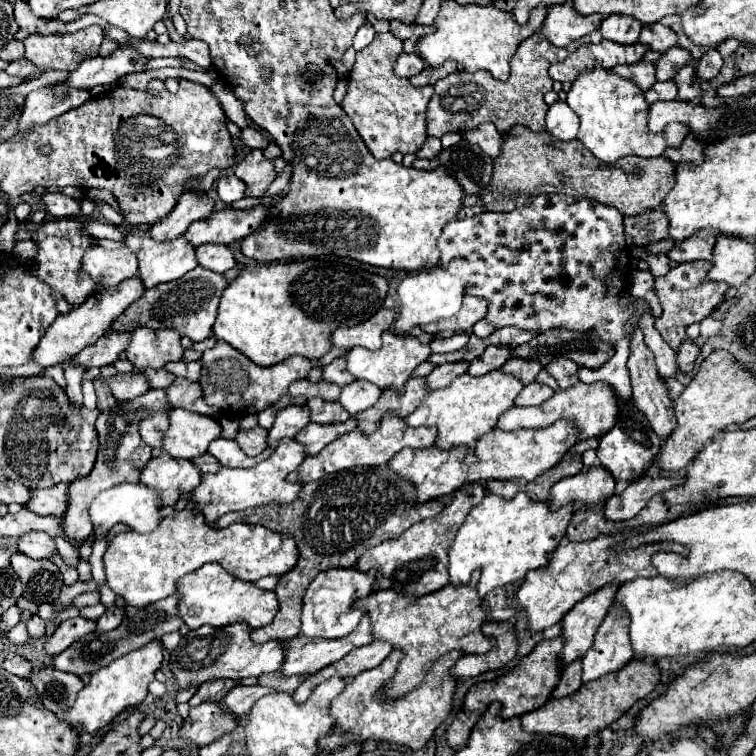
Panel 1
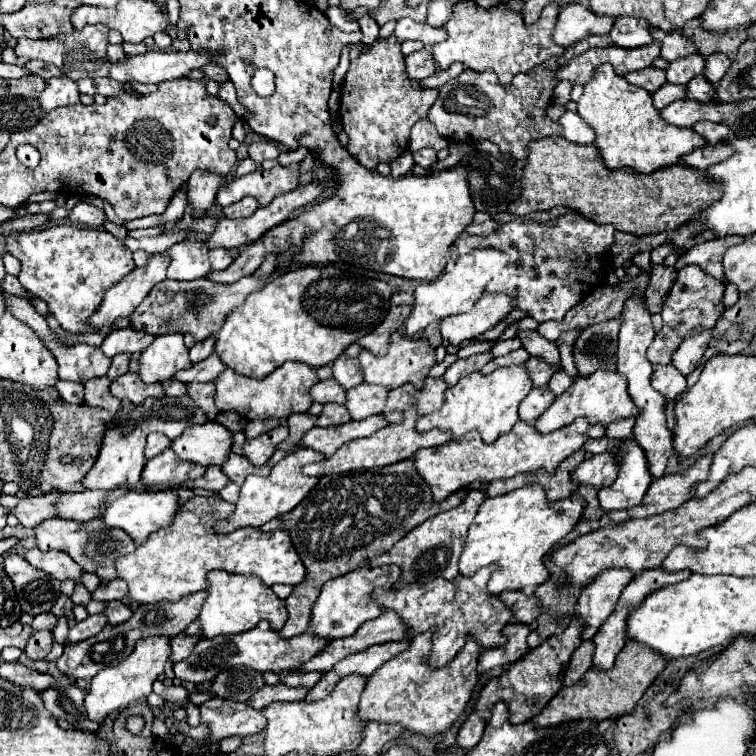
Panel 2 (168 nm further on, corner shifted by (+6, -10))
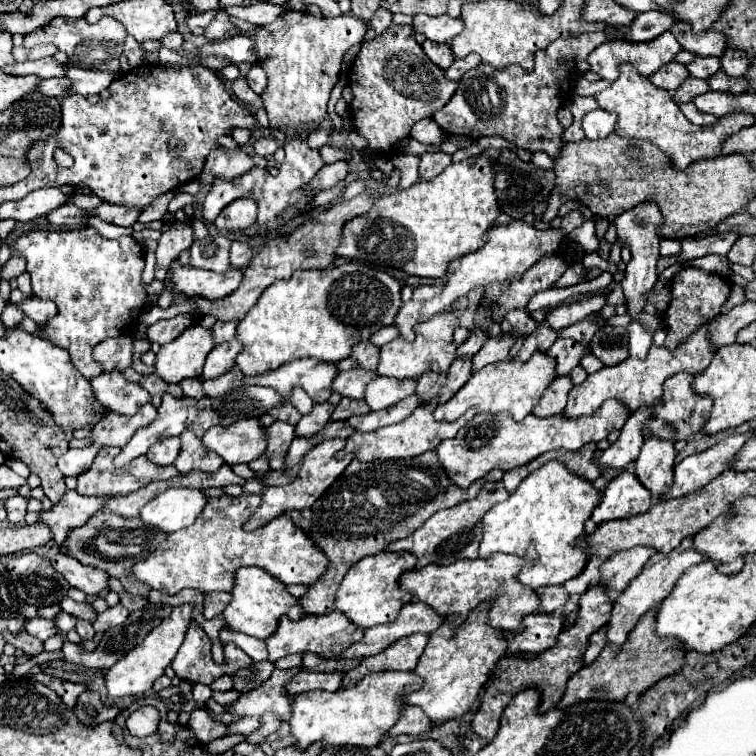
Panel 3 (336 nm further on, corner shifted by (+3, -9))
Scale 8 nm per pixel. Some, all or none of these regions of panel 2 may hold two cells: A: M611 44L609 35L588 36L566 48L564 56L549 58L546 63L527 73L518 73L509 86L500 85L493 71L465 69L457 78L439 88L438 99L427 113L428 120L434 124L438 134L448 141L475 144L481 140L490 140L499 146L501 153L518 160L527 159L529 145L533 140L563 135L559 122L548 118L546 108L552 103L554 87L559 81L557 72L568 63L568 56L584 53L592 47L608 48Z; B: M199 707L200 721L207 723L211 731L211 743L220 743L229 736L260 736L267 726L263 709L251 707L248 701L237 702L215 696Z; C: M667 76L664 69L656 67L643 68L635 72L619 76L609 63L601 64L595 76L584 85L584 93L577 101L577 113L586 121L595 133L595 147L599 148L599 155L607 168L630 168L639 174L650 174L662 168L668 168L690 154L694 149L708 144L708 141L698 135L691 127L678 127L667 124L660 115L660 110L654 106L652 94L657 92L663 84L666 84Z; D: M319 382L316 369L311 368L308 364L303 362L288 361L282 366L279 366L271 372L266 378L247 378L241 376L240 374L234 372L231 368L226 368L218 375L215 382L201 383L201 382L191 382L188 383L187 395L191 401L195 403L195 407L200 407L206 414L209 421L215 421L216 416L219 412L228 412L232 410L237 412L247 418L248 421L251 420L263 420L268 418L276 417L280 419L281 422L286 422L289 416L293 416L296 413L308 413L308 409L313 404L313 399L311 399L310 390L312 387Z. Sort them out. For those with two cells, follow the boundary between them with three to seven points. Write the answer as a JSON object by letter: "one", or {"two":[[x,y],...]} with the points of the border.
{"A":"one","B":"one","C":{"two":[[625,76],[631,83],[639,85],[651,94]]},"D":{"two":[[215,382],[214,405],[219,411]]}}

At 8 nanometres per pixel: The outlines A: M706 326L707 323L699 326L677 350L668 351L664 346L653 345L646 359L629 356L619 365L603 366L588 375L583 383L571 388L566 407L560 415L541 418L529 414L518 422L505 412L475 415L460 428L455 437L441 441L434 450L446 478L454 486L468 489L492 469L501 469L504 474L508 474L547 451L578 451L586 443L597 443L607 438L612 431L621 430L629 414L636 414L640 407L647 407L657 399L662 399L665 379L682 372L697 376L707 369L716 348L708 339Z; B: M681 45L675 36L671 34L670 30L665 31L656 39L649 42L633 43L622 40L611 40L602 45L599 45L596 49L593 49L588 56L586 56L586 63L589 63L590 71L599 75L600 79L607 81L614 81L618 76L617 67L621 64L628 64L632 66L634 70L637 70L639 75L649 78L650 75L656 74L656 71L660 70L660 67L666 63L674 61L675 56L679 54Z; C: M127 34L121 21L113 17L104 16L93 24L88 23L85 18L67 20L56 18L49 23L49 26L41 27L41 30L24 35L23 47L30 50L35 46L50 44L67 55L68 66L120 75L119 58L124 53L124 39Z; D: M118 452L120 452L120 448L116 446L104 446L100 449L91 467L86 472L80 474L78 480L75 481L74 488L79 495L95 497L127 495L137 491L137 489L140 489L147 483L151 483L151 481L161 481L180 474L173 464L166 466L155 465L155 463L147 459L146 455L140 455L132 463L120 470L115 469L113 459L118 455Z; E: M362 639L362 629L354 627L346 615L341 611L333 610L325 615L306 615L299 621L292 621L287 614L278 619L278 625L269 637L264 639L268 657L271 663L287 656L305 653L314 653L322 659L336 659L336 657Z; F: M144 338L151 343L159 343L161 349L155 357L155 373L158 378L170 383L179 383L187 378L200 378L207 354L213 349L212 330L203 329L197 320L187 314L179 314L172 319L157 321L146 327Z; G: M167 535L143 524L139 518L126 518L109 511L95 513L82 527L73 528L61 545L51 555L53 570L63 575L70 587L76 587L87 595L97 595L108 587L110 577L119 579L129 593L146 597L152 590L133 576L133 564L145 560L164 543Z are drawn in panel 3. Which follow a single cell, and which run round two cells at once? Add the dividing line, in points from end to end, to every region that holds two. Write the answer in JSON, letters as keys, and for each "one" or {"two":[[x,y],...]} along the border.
{"A":{"two":[[629,413],[619,401],[611,398],[588,415],[572,419],[561,414]]},"B":"one","C":"one","D":"one","E":"one","F":{"two":[[196,323],[187,326],[169,342],[164,342],[161,345]]},"G":{"two":[[56,551],[73,556],[82,564],[100,568],[110,576]]}}

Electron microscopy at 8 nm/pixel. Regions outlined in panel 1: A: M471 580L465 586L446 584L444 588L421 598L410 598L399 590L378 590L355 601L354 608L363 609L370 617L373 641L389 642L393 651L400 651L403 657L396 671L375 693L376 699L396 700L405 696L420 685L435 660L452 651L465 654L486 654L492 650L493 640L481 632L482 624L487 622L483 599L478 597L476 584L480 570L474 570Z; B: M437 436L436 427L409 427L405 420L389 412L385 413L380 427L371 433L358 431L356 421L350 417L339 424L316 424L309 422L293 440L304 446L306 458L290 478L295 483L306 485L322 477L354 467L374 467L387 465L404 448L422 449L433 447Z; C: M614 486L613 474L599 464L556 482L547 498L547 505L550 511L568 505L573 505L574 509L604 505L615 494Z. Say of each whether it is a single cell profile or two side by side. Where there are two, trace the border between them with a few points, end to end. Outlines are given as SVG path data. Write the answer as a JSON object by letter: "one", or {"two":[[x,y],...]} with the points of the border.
{"A":"one","B":{"two":[[356,429],[351,429],[328,443],[318,453],[306,457]]},"C":"one"}

